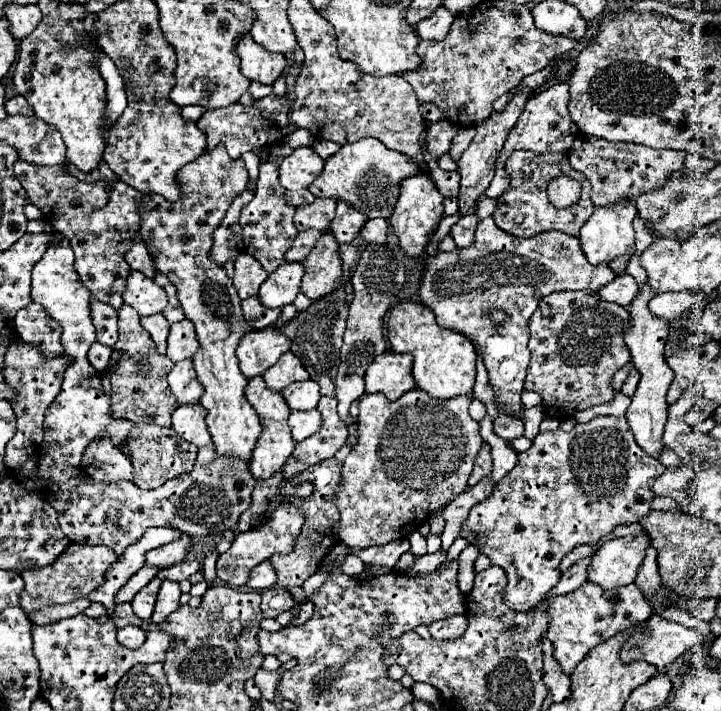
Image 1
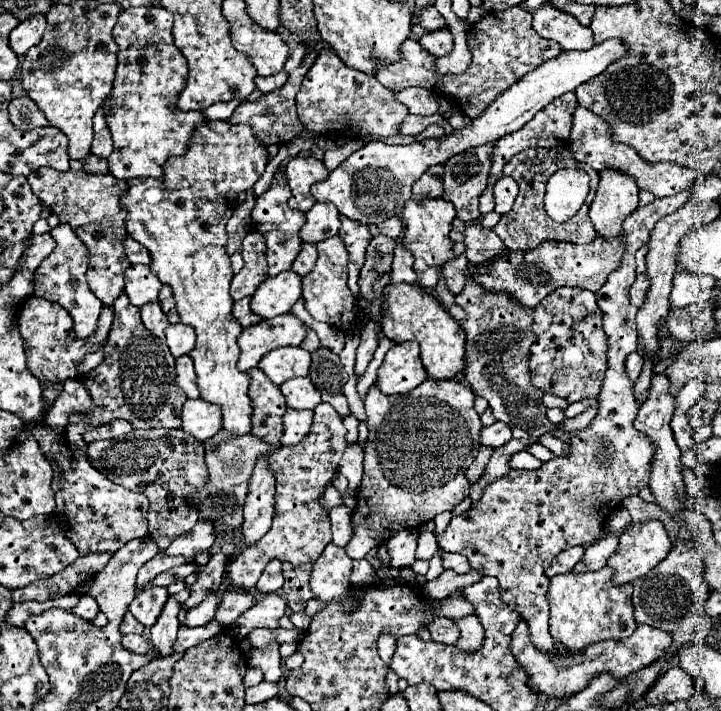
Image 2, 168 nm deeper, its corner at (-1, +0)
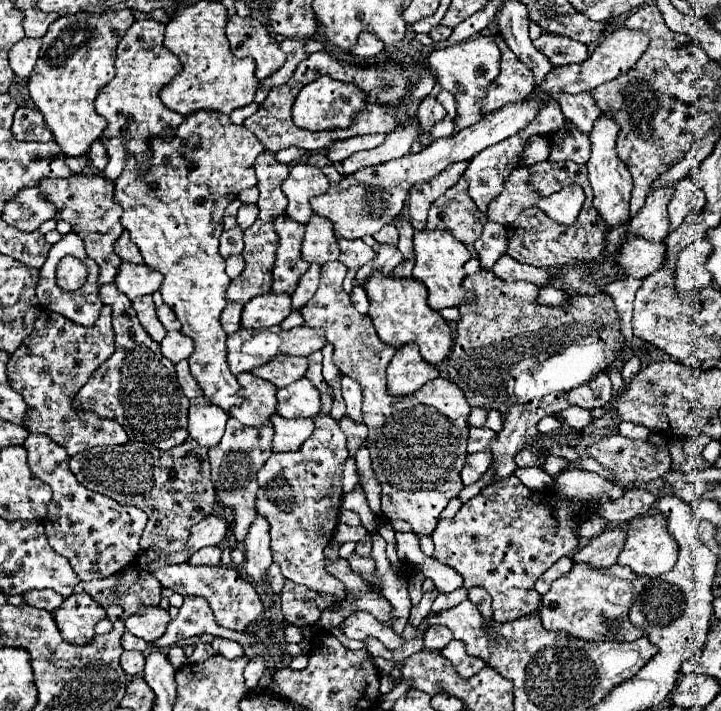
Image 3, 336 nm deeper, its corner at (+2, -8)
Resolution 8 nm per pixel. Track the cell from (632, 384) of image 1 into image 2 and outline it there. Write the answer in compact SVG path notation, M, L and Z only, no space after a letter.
M630 353L628 355L628 359L626 359L626 371L628 371L628 377L632 379L632 381L636 381L638 379L638 375L640 375L640 369L642 369L642 357L638 355L638 353Z

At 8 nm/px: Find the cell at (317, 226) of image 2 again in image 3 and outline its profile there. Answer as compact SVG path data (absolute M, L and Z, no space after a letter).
M313 215L307 223L307 233L303 237L301 255L309 263L327 263L339 257L339 245L337 237L333 233L333 225L329 219Z

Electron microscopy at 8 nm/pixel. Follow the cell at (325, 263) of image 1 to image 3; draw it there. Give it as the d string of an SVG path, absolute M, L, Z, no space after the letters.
M335 259L325 265L321 265L321 281L315 295L309 299L305 307L301 307L301 315L305 319L305 325L319 327L325 331L327 343L333 345L333 363L341 369L343 375L349 375L357 379L363 385L363 423L369 427L367 437L367 449L371 451L373 471L379 479L383 491L381 491L381 517L387 521L403 519L407 521L415 533L433 533L433 527L439 521L439 513L447 507L451 499L459 495L463 489L461 483L461 469L465 467L467 459L467 441L469 441L469 403L463 395L463 391L453 385L449 379L437 377L423 385L421 391L413 393L411 397L391 397L385 389L385 367L389 363L389 357L395 353L391 345L385 345L379 335L375 333L375 327L371 323L369 315L361 315L353 305L349 295L343 291L341 283L345 277L347 267Z

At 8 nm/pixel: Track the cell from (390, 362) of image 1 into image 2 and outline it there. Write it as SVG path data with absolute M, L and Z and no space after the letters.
M406 341L392 345L386 353L386 359L378 369L376 387L386 395L410 393L426 377L428 375L420 359L420 345L416 341Z

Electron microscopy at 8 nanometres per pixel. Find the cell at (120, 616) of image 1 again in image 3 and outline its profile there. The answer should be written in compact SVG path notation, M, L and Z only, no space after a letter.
M125 631L125 633L123 633L121 645L123 645L123 649L137 649L137 651L147 651L147 647L149 647L149 643L145 643L143 639L139 639L139 637L131 635L129 631Z

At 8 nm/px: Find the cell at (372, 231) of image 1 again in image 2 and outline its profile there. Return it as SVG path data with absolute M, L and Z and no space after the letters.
M400 217L388 219L388 221L380 223L378 229L380 229L382 235L388 235L388 237L394 237L394 239L396 239L396 237L400 237L400 233L402 233L402 221L400 221Z

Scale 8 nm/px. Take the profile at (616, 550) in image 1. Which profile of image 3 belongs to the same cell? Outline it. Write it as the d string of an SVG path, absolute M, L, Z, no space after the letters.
M645 515L645 517L637 517L629 523L625 549L621 551L617 563L631 567L631 571L637 575L657 577L675 565L677 551L679 551L679 547L675 543L675 539L669 535L669 531L665 531L665 519L661 519L661 515Z

